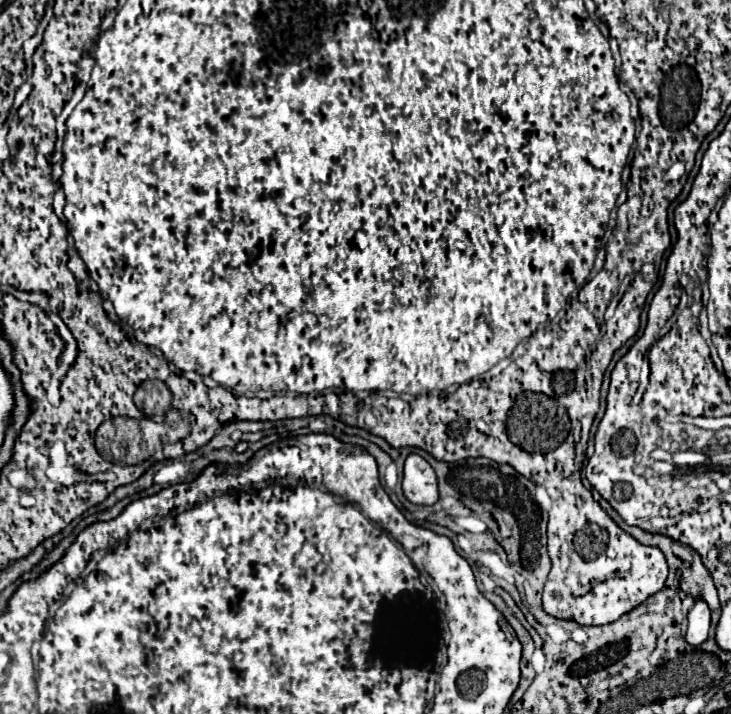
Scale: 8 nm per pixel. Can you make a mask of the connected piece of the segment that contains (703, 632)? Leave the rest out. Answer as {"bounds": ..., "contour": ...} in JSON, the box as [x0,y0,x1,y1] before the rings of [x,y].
{"bounds":[684,601,710,647],"contour":[[[696,601],[690,609],[688,617],[688,631],[684,635],[684,641],[692,647],[698,647],[702,641],[706,641],[710,629],[710,609],[704,601]]]}

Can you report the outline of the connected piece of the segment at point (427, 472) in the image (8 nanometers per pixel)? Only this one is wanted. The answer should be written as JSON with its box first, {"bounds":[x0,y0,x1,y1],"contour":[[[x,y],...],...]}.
{"bounds":[402,454,438,505],"contour":[[[410,454],[404,464],[402,490],[406,499],[417,505],[434,505],[438,501],[436,473],[416,454]]]}

